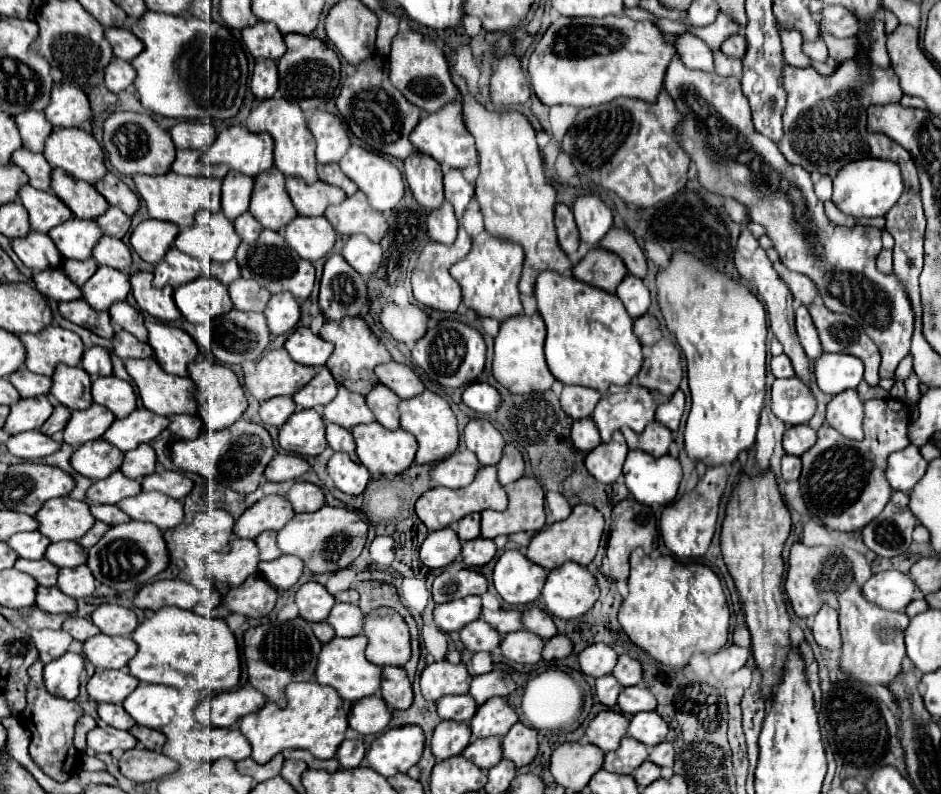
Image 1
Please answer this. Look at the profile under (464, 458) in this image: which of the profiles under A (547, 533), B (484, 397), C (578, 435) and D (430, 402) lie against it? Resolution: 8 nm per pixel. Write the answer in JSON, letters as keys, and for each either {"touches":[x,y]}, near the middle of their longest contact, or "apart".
{"A":"apart","B":"apart","C":"apart","D":{"touches":[445,457]}}

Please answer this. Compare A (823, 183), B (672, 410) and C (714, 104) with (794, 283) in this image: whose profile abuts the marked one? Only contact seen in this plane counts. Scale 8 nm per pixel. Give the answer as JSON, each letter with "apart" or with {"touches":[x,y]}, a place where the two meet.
{"A":"apart","B":"apart","C":{"touches":[803,274]}}

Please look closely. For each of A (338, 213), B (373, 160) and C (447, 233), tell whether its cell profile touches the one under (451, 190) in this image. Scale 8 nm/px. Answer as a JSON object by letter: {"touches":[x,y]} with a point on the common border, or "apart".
{"A":"apart","B":"apart","C":{"touches":[453,209]}}

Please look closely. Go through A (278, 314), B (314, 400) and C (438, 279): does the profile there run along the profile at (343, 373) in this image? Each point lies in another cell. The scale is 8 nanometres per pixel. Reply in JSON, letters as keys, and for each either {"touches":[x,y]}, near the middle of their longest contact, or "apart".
{"A":"apart","B":{"touches":[331,375]},"C":"apart"}

